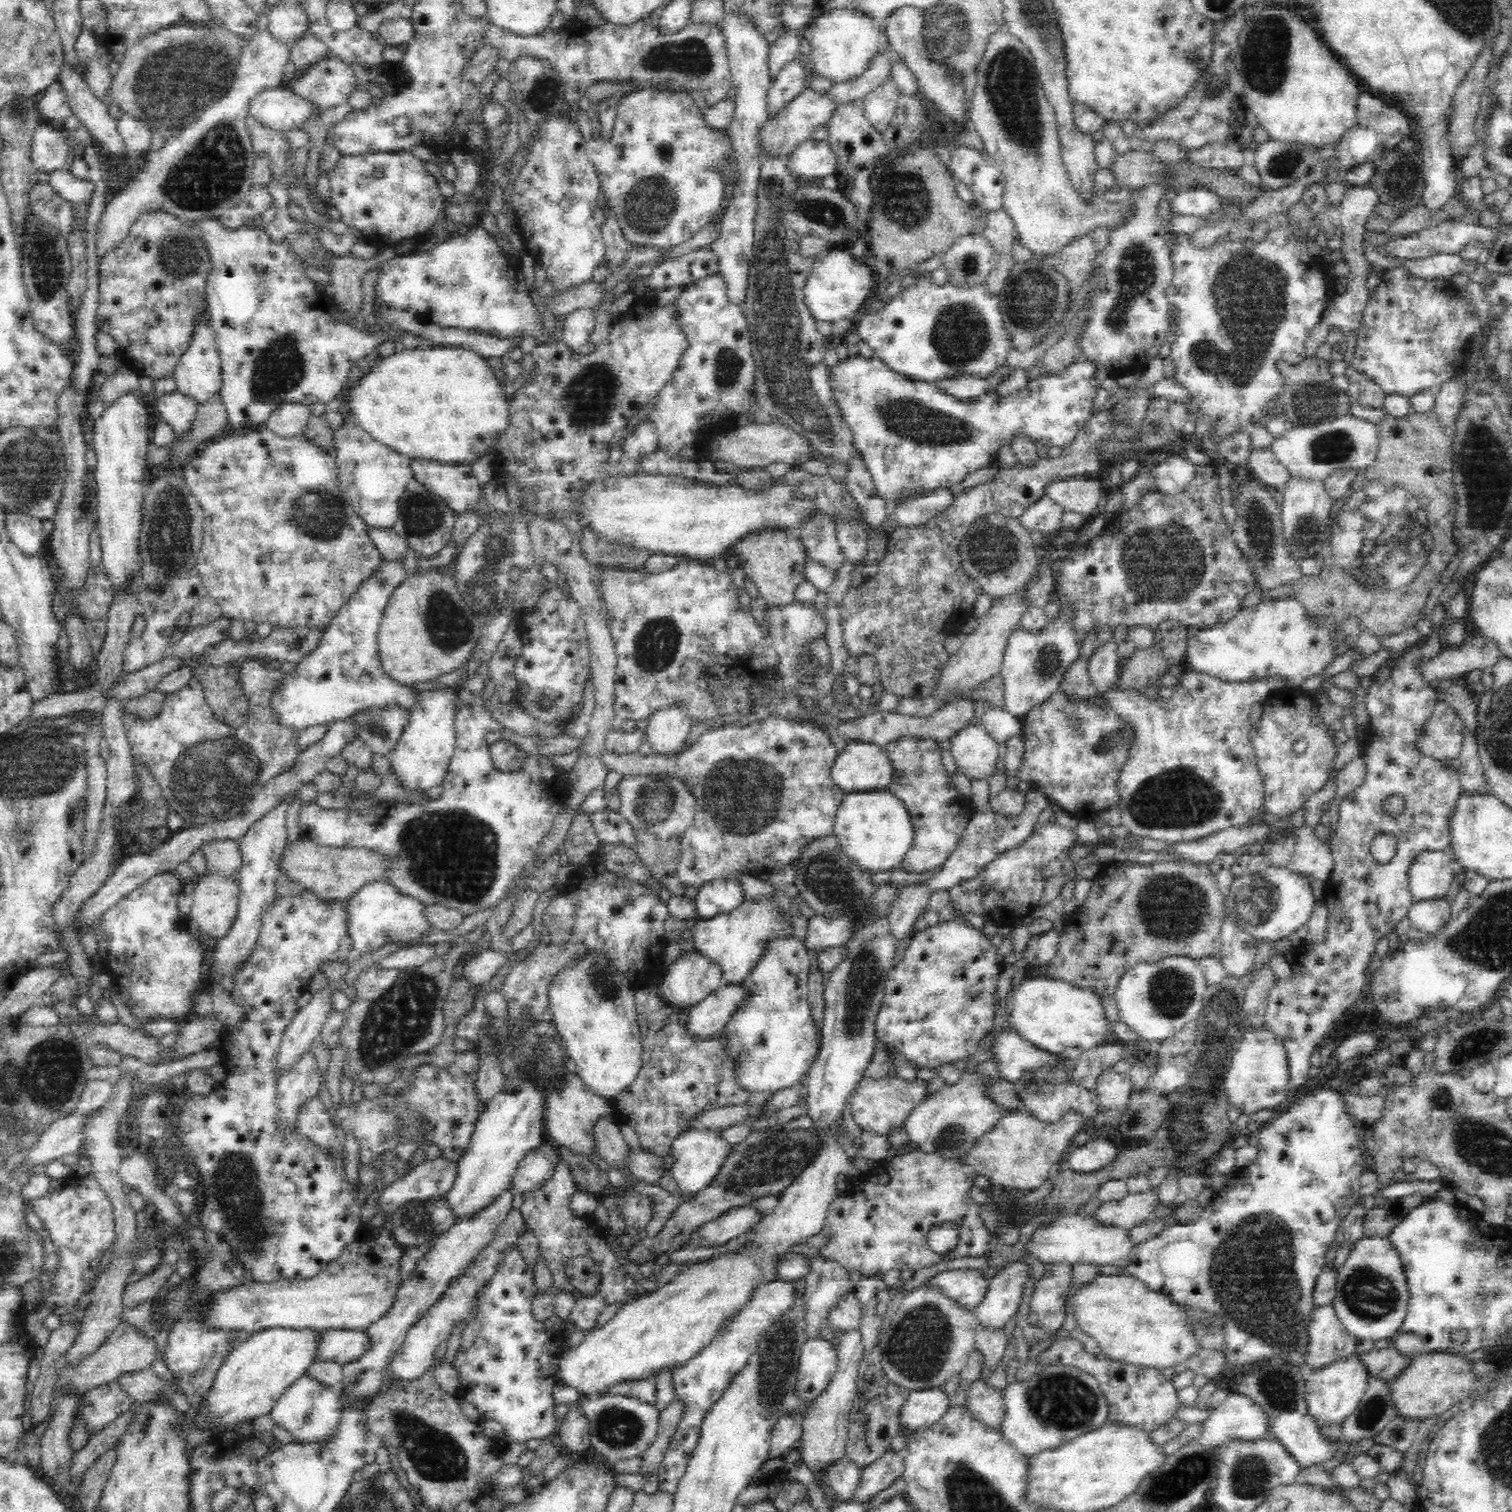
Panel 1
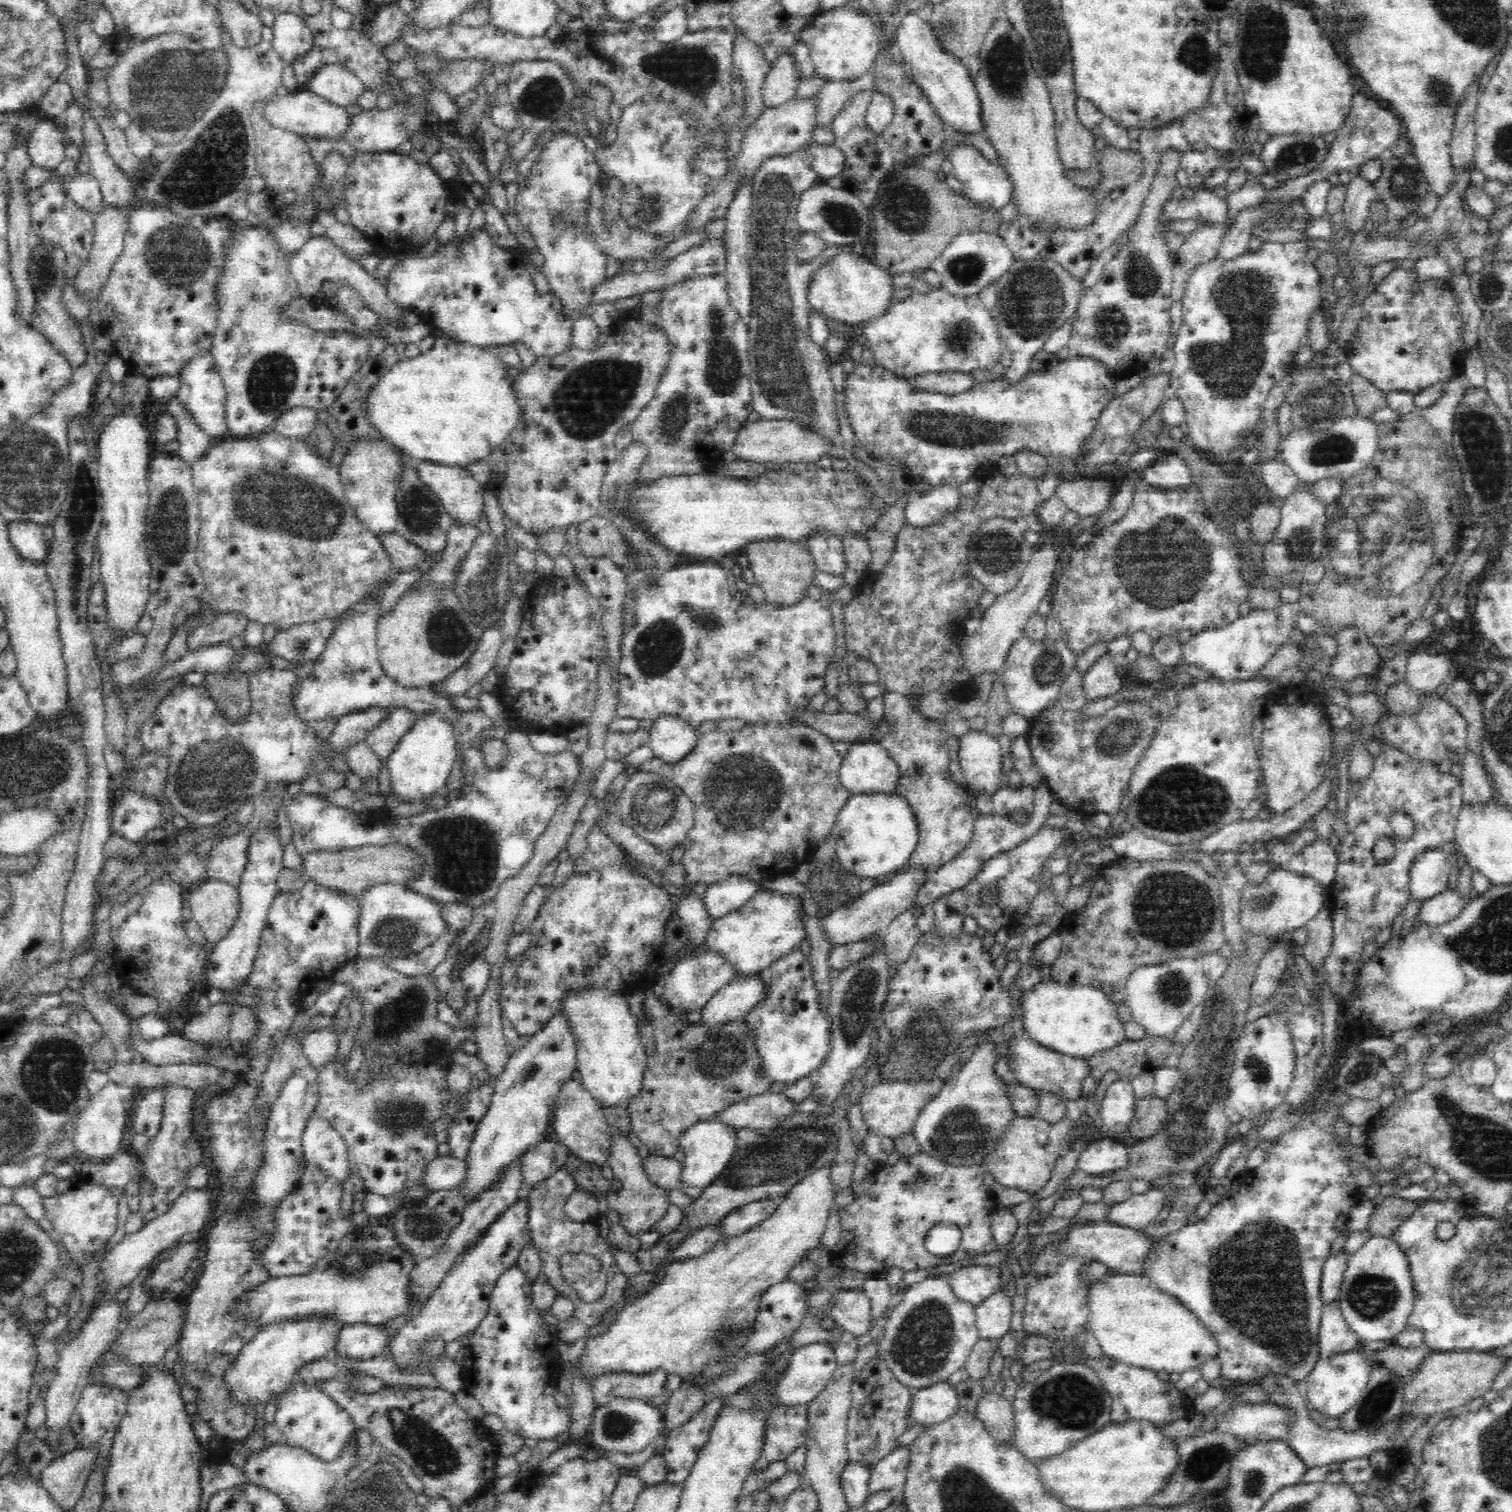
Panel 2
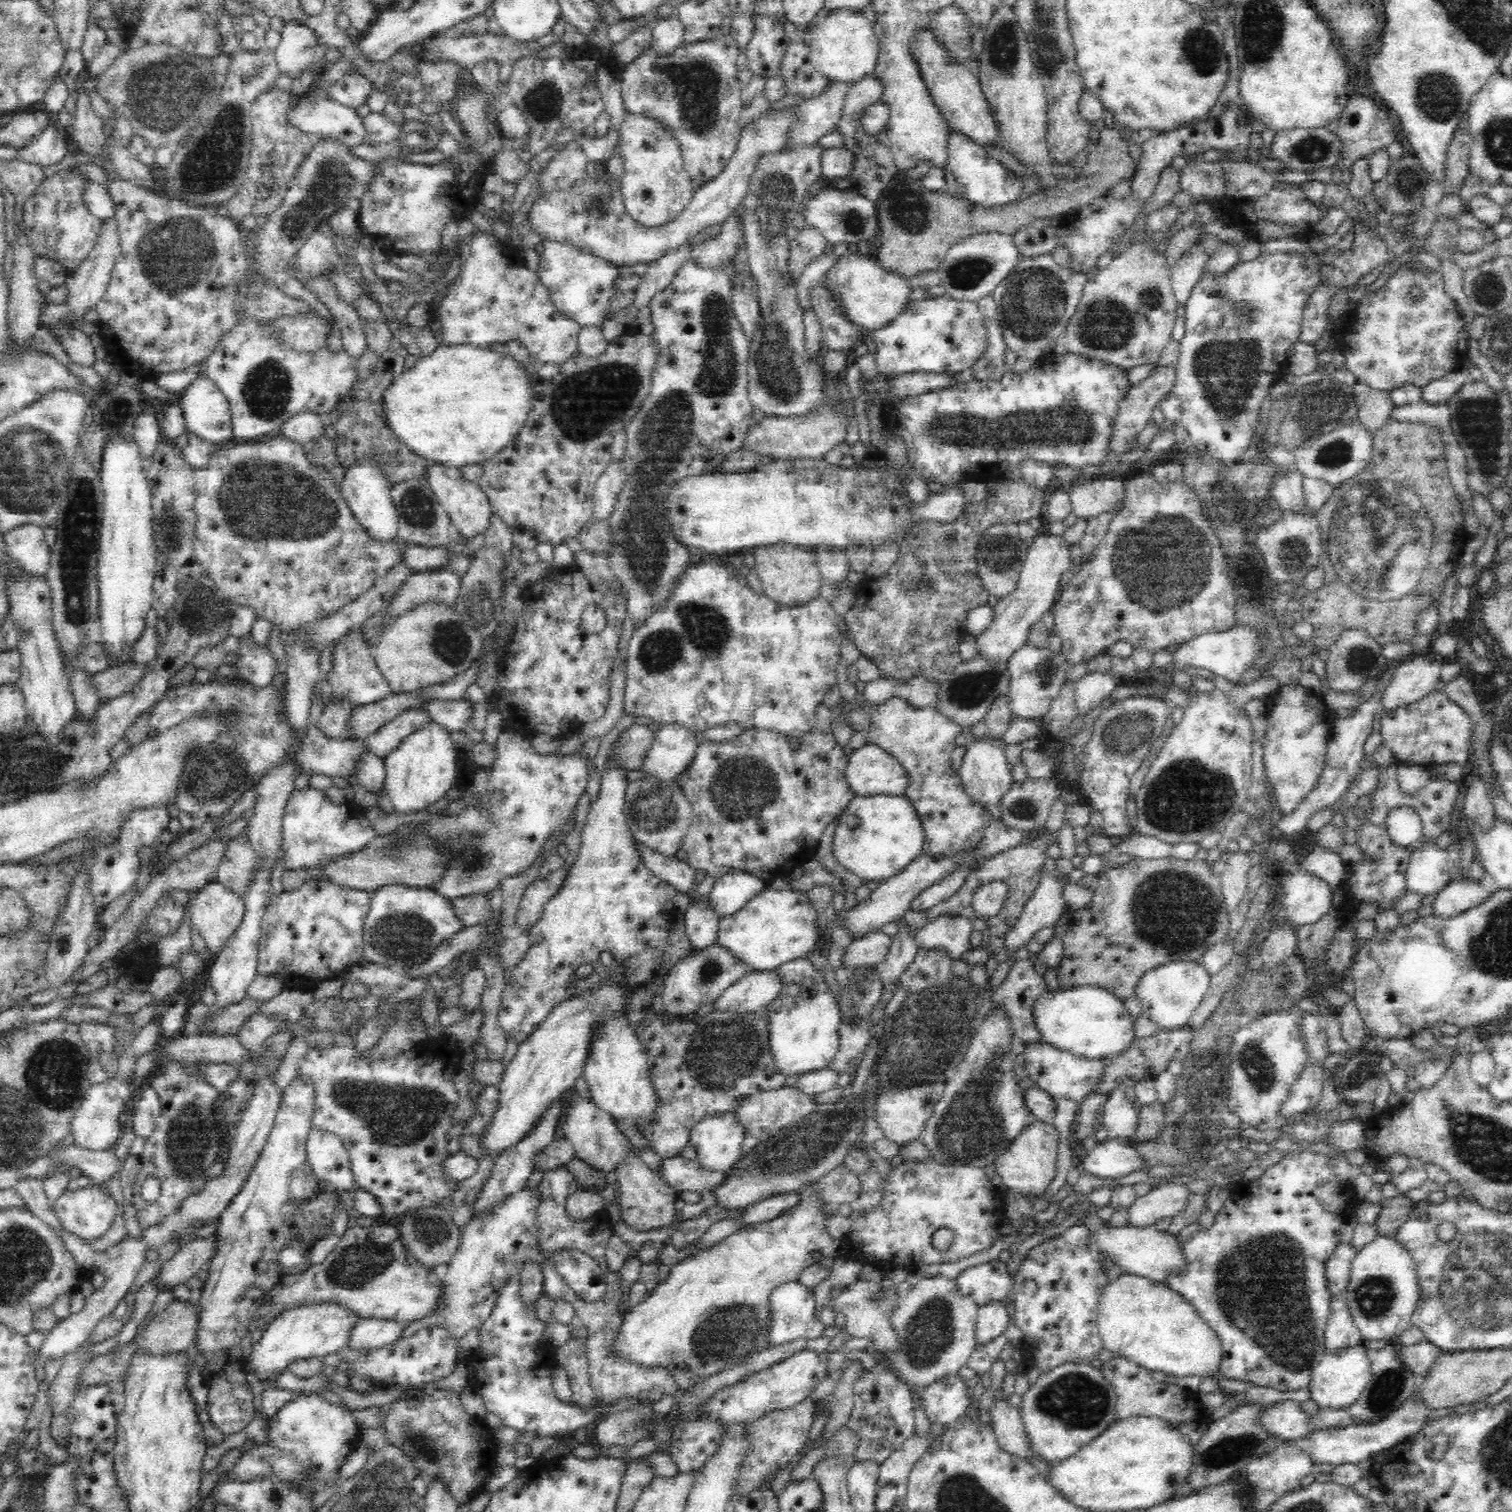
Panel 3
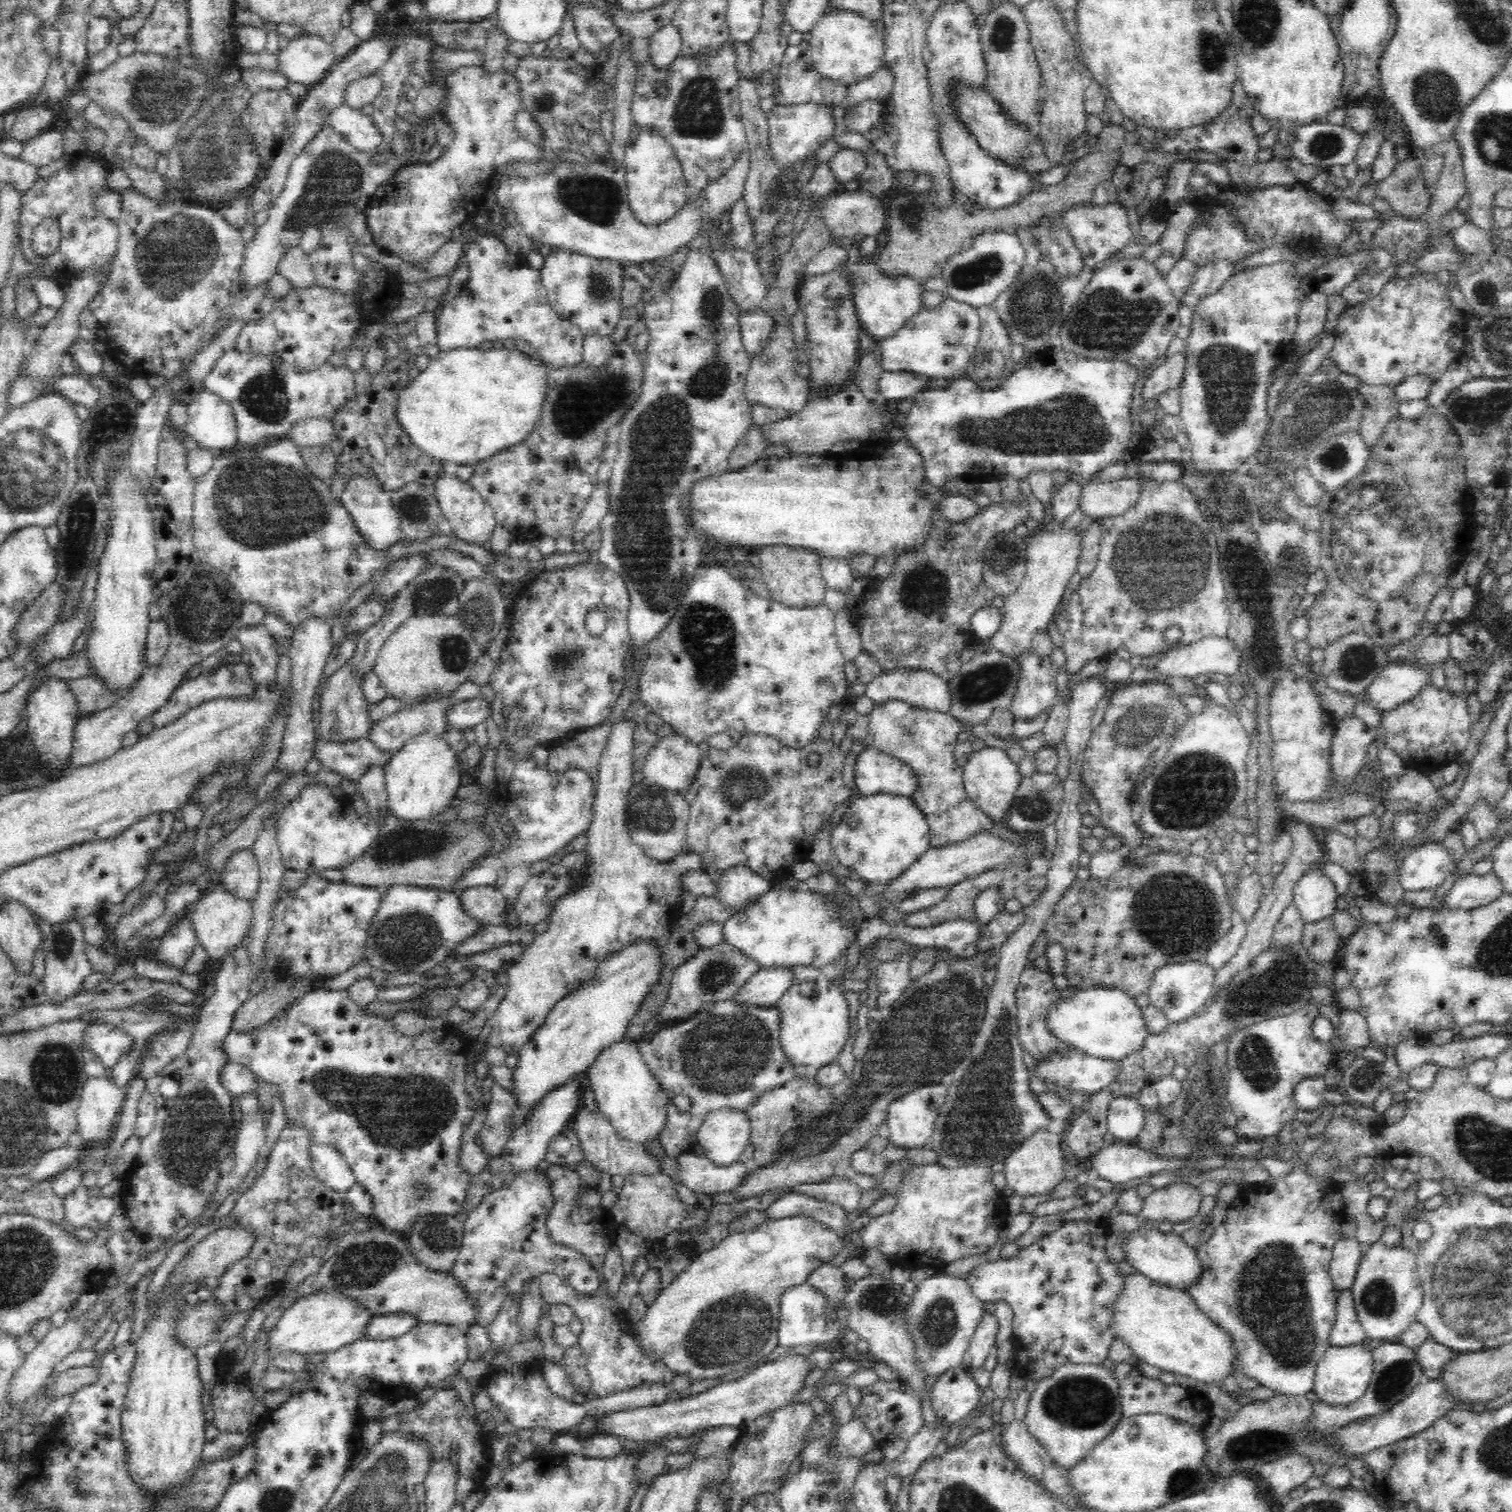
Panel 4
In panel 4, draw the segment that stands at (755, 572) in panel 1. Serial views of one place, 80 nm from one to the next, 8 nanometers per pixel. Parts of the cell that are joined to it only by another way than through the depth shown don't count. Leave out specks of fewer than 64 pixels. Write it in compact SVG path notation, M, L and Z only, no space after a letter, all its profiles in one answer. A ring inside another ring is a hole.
M784 544L756 547L752 551L760 558L757 578L764 582L772 600L794 607L814 605L823 600L827 584L821 575L818 553Z

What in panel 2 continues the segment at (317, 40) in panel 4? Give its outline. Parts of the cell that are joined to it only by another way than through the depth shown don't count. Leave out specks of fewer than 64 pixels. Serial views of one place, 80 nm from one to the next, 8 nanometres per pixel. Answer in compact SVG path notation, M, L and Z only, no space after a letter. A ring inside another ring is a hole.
M289 8L274 12L271 28L274 38L272 45L280 55L286 57L288 64L292 63L297 54L305 54L314 44L307 22Z

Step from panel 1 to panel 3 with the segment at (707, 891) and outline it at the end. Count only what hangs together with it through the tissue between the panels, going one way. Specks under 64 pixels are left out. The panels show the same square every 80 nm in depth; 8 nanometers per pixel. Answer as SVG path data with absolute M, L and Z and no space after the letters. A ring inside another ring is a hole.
M736 871L716 880L706 901L720 918L743 908L764 888L763 880L751 876L750 873Z

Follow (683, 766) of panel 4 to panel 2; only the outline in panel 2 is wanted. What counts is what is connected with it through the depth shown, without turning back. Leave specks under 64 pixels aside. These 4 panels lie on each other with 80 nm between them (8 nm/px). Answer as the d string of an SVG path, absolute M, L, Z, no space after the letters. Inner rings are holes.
M668 712L654 716L652 718L652 727L647 730L649 739L647 744L653 749L653 754L663 758L664 760L678 760L690 752L696 740L696 728L686 719L678 716L676 712Z

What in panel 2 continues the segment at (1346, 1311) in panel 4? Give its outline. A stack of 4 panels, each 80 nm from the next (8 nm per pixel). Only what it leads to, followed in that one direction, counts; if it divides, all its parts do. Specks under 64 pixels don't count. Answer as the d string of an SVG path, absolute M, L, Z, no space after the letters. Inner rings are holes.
M1324 1303L1320 1306L1316 1338L1317 1362L1326 1362L1338 1354L1357 1351L1362 1345L1354 1332L1346 1327L1334 1303Z

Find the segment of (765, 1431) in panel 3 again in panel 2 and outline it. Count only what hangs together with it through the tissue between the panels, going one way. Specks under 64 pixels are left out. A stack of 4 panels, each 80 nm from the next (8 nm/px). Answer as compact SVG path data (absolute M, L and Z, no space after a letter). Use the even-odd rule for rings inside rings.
M792 1405L778 1408L770 1416L768 1433L762 1456L756 1469L764 1469L769 1463L786 1458L799 1446L802 1446L806 1431L804 1405Z

